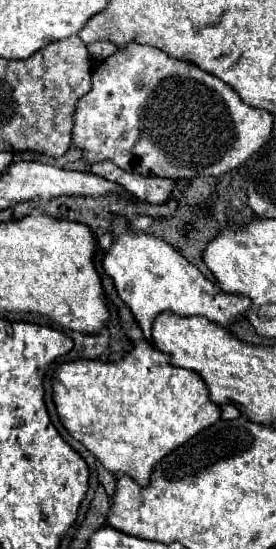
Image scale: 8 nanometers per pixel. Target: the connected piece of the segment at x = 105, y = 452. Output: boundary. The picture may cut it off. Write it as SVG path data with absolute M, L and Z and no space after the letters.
M110 288L106 290L112 296L112 302L118 304L122 326L136 346L118 362L102 362L86 358L62 362L52 374L52 400L56 404L56 412L62 426L72 434L74 440L82 442L102 462L102 466L108 472L126 474L134 478L140 486L146 486L154 470L154 464L160 462L176 446L184 444L186 440L202 432L206 426L218 422L220 408L214 402L210 402L208 388L204 386L204 380L196 372L170 366L170 358L164 358L162 352L144 342L142 332L136 326L128 306L120 302L116 292L112 292Z

